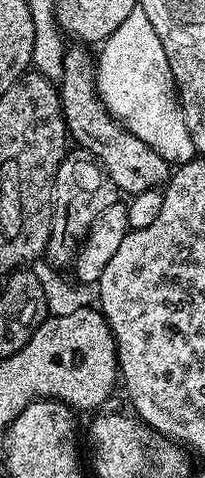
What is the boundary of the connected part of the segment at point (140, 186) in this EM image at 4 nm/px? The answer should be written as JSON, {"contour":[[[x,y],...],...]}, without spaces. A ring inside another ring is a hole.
{"contour":[[[83,44],[68,45],[63,77],[57,84],[59,103],[63,106],[63,118],[67,121],[70,141],[74,145],[76,142],[80,151],[90,154],[111,177],[116,191],[123,193],[124,190],[124,195],[130,196],[166,186],[167,179],[173,173],[171,163],[166,162],[157,152],[153,152],[153,148],[149,148],[145,140],[137,140],[137,136],[126,130],[105,108],[98,92],[95,91],[97,58],[92,51],[90,54],[87,50],[90,49]]]}

